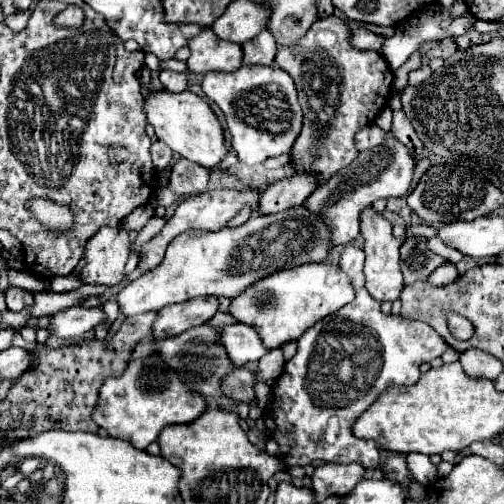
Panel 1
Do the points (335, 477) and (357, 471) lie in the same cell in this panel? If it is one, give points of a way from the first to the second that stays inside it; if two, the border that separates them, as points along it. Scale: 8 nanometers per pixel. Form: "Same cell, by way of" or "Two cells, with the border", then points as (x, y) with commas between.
Same cell, by way of (346, 477)

